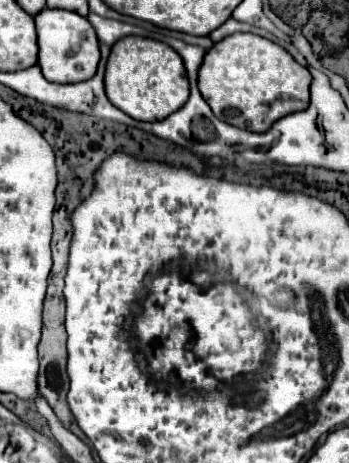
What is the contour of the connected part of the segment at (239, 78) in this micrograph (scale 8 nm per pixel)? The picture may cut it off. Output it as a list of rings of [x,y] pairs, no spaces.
[[[234,33],[214,43],[206,51],[198,75],[200,93],[212,113],[240,129],[264,133],[280,117],[304,111],[310,103],[310,71],[280,45],[252,33]]]

